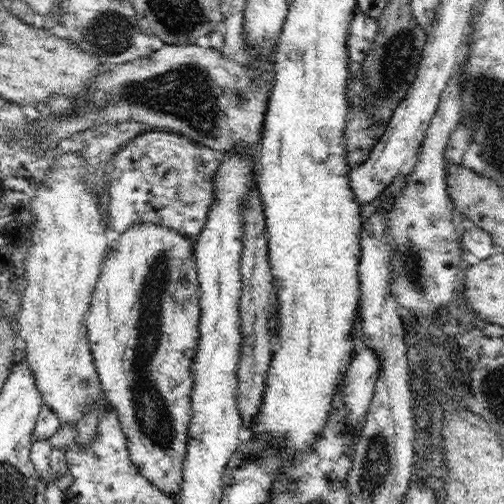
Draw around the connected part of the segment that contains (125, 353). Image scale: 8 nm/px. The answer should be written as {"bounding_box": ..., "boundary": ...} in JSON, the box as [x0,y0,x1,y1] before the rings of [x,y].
{"bounding_box":[85,223,200,498],"boundary":[[[136,223],[126,232],[123,232],[116,242],[116,246],[107,247],[103,260],[102,270],[99,279],[95,284],[92,302],[89,311],[85,316],[87,338],[92,357],[94,358],[96,372],[98,373],[103,390],[103,401],[108,407],[118,411],[120,427],[126,434],[126,445],[128,445],[128,457],[141,471],[144,477],[150,479],[156,487],[178,498],[183,481],[182,466],[187,453],[189,441],[188,427],[192,418],[191,411],[191,390],[194,384],[192,377],[193,361],[199,344],[198,320],[200,320],[200,285],[197,279],[196,259],[194,258],[194,245],[187,240],[183,233],[174,231],[166,226],[158,226],[156,223]]]}

